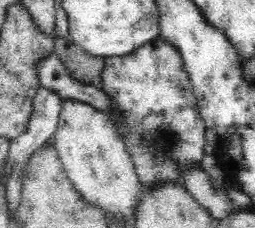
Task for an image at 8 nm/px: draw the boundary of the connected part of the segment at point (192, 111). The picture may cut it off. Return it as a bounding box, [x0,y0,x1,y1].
[98,38,206,192]

